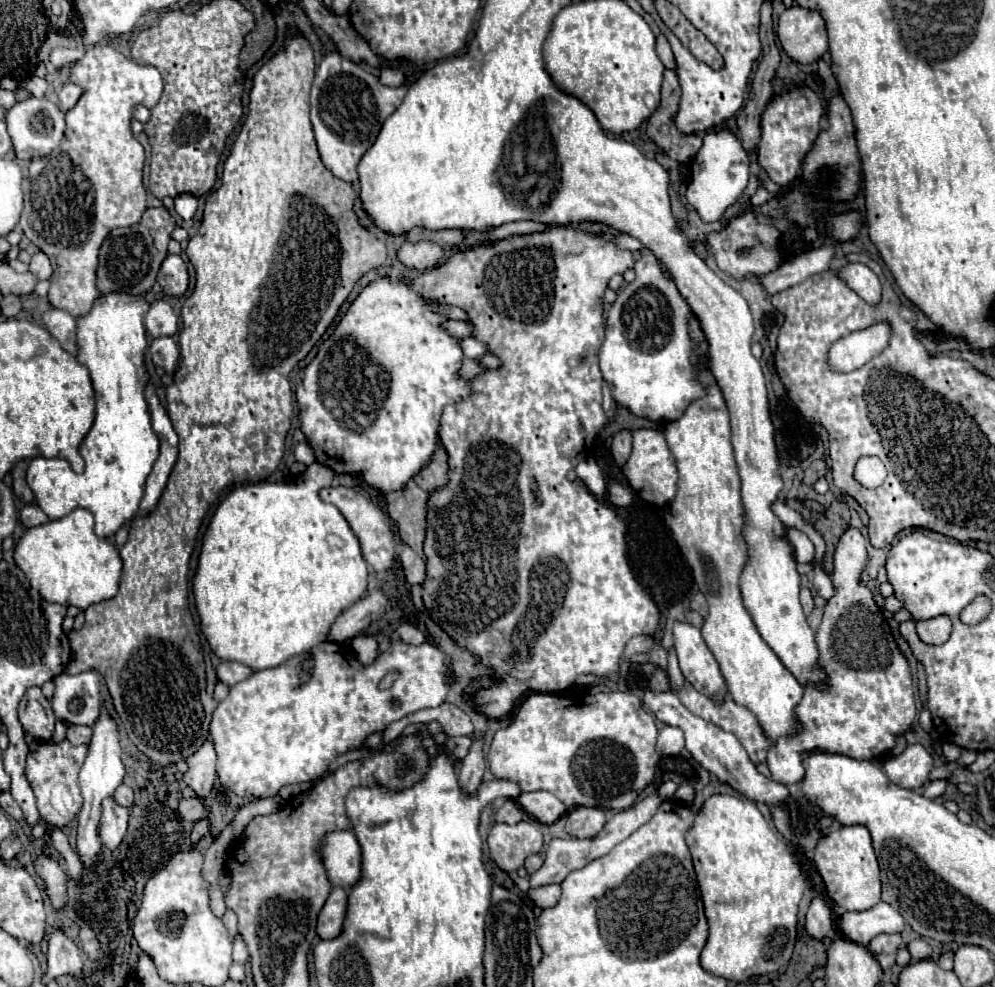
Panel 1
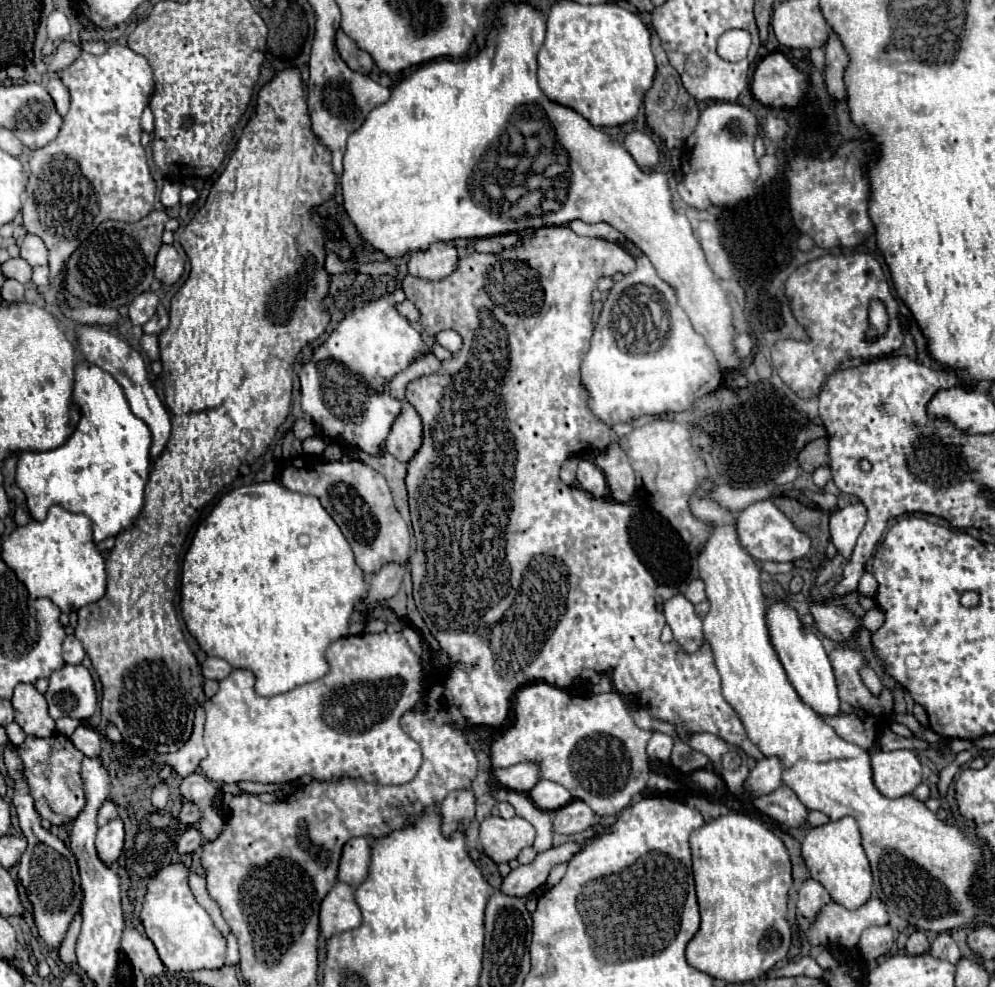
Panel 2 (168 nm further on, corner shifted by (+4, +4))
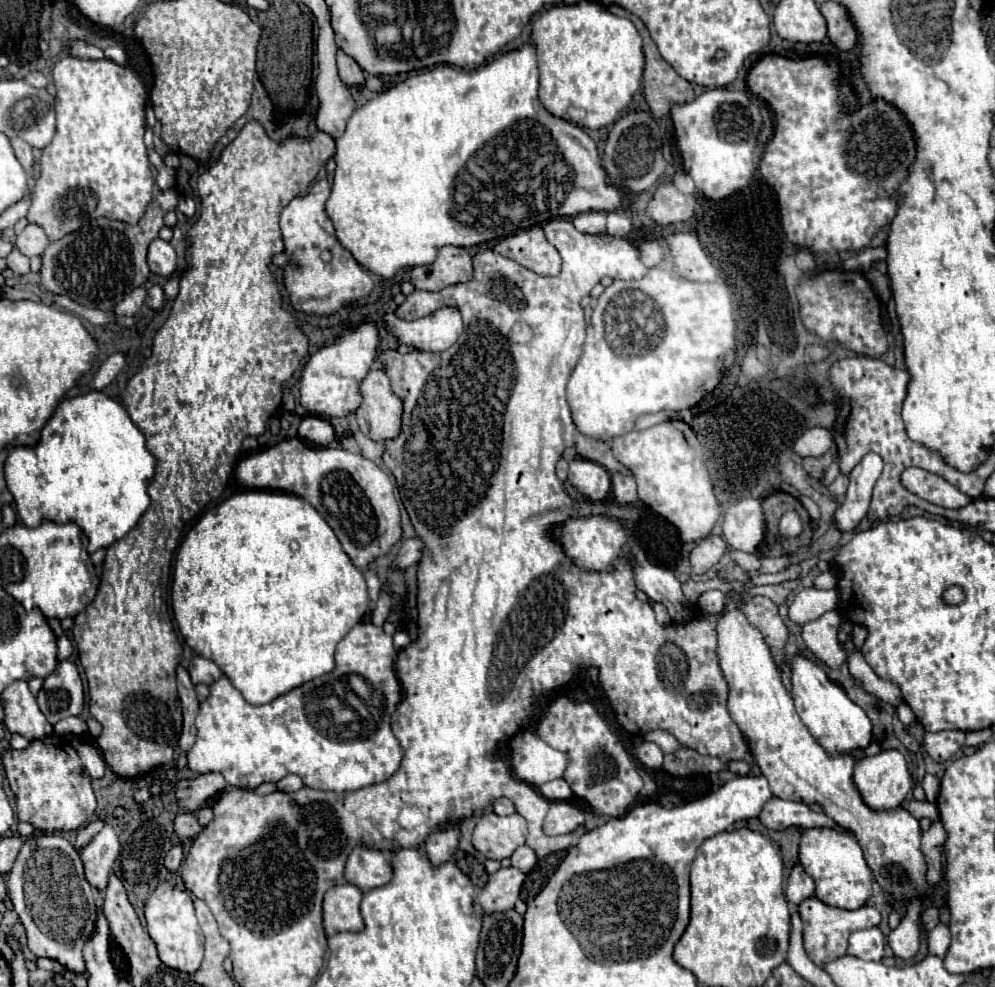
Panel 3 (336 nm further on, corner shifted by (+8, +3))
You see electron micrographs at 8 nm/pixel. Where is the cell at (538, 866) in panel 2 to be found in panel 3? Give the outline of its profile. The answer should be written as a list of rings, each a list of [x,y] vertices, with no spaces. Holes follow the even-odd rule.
[[[515,867],[499,869],[497,873],[489,875],[489,881],[483,887],[483,891],[475,897],[475,903],[483,909],[485,915],[513,909],[515,901],[519,899],[519,889],[523,881],[525,873],[521,873],[519,869]]]

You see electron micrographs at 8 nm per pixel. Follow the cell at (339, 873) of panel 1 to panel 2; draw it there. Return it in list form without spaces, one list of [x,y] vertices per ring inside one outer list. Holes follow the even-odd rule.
[[[351,838],[341,852],[339,860],[339,874],[337,880],[351,884],[353,888],[359,886],[369,872],[371,860],[371,844],[367,838]]]

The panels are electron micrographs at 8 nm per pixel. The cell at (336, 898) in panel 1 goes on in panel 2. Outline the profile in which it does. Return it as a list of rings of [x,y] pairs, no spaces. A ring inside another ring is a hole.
[[[337,882],[335,888],[323,898],[319,910],[319,930],[323,938],[353,930],[361,924],[361,912],[353,898],[353,888],[349,884]]]

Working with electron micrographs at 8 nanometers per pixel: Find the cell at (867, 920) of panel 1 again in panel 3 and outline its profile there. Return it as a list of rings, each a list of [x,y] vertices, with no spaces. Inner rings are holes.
[[[809,897],[799,905],[799,913],[803,919],[803,945],[805,951],[809,955],[809,959],[821,967],[837,957],[843,957],[847,953],[847,939],[853,931],[857,929],[869,929],[869,927],[877,927],[881,921],[881,915],[875,907],[859,907],[855,911],[845,911],[839,907],[831,907],[825,905],[823,901],[819,901],[817,897]]]

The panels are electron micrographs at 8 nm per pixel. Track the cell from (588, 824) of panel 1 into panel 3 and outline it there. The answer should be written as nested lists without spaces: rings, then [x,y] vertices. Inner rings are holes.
[[[553,801],[549,813],[545,815],[543,831],[547,835],[565,835],[565,833],[573,833],[583,823],[585,823],[585,815],[577,807],[565,801]]]

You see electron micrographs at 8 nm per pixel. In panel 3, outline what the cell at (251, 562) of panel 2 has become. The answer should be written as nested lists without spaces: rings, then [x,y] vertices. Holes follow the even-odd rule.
[[[247,489],[247,491],[235,493],[231,499],[223,501],[221,505],[205,511],[205,515],[197,521],[197,525],[185,535],[175,559],[171,607],[173,607],[175,623],[179,627],[179,633],[183,633],[185,643],[199,657],[207,657],[209,661],[215,661],[215,665],[223,669],[223,675],[235,685],[235,689],[241,691],[247,703],[265,705],[265,703],[271,703],[275,697],[289,693],[291,689],[335,669],[335,659],[333,659],[335,647],[365,617],[369,609],[369,595],[367,595],[367,585],[361,571],[351,563],[339,539],[335,537],[333,529],[327,525],[327,521],[305,499],[297,495],[289,495],[289,493],[279,493],[279,491]]]

